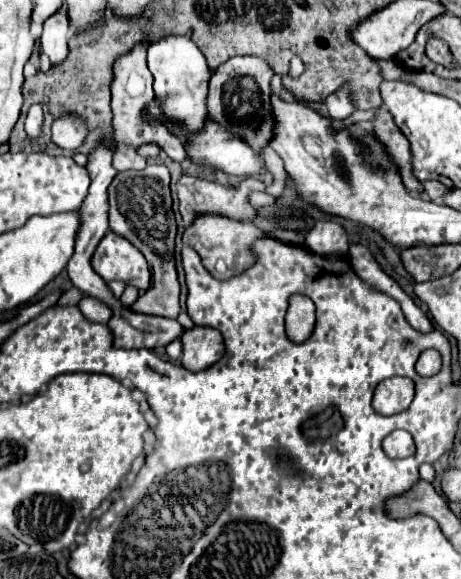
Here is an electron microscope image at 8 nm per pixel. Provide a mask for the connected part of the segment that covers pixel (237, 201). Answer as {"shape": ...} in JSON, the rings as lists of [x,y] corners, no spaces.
{"shape":[[[182,175],[176,183],[176,189],[178,189],[178,199],[180,199],[180,215],[184,219],[184,225],[190,225],[194,221],[194,217],[200,213],[218,213],[218,215],[226,215],[232,219],[250,221],[256,215],[256,209],[248,203],[248,193],[250,191],[264,191],[266,185],[262,181],[258,181],[256,177],[246,177],[236,189],[228,189],[228,187],[222,187],[212,181]]]}

